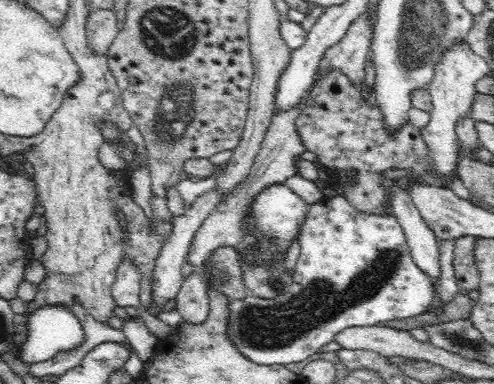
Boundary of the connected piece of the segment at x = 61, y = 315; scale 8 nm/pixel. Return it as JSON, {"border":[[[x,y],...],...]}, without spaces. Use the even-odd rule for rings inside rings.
{"border":[[[44,306],[31,310],[27,318],[27,332],[17,352],[23,367],[54,360],[59,354],[72,352],[86,344],[83,325],[67,306]]]}

